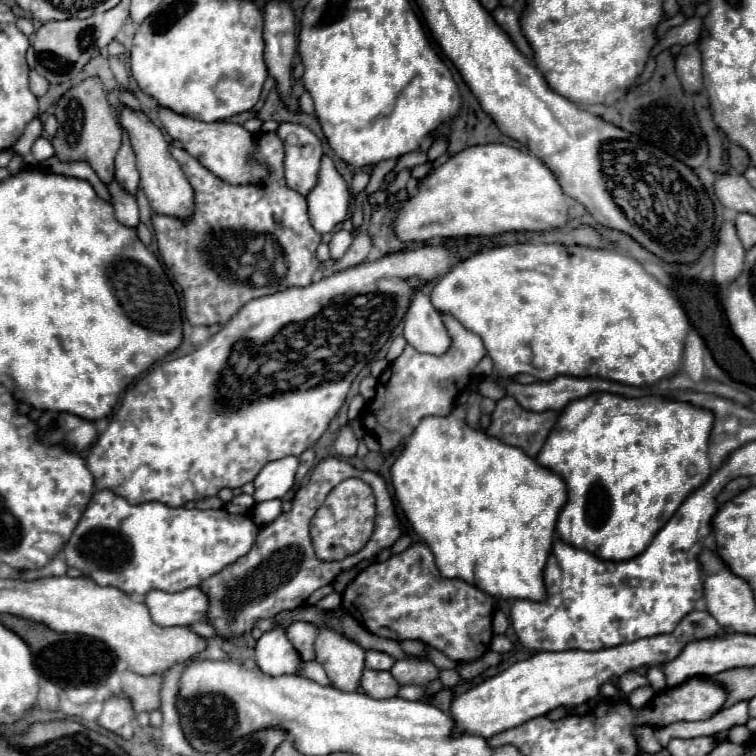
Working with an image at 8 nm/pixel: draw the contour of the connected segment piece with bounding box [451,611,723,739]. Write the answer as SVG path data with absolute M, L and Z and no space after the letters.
M691 611L683 617L683 621L677 625L673 633L667 635L655 635L637 639L633 643L599 649L599 651L557 651L557 653L535 653L525 661L519 661L511 665L509 669L501 671L495 677L485 679L483 683L475 685L473 689L465 691L463 695L457 695L451 703L451 719L453 719L453 731L451 737L459 735L477 735L483 739L489 739L495 733L507 731L511 727L517 727L533 717L547 715L549 711L557 707L577 707L581 703L587 703L599 695L599 687L609 681L613 675L623 675L625 671L633 671L647 665L661 665L695 639L705 639L713 635L721 635L723 629L707 611Z

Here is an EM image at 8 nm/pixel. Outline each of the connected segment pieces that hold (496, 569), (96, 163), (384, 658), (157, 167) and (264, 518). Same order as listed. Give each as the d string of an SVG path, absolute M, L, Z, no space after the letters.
M455 409L451 415L447 417L427 417L419 423L419 427L413 431L413 435L407 439L401 455L397 457L397 461L391 467L391 479L393 479L393 487L395 487L395 497L399 501L399 505L403 507L407 519L411 521L415 533L425 539L425 543L431 547L433 555L435 555L435 563L437 569L443 577L457 577L463 579L467 583L471 583L473 587L481 589L483 593L497 597L497 599L529 599L529 601L543 601L545 599L545 583L543 583L543 569L545 569L545 561L549 557L551 545L553 545L553 537L555 537L555 523L559 517L561 507L567 503L567 487L563 483L563 479L559 475L555 475L551 469L547 467L539 467L539 463L535 459L531 459L525 451L515 449L511 445L501 443L495 437L485 435L483 431L475 431L465 423L465 415L461 409Z
M87 77L57 101L55 117L59 121L57 135L53 137L55 155L63 161L89 161L93 171L99 175L103 183L109 183L115 177L115 155L121 143L121 127L117 123L115 111L107 103L107 95L103 89L101 77Z
M365 651L365 667L367 669L373 669L373 671L387 671L391 669L395 663L393 657L389 657L387 653L381 653L381 651Z
M123 107L123 115L119 115L119 123L129 133L133 151L137 155L137 169L141 175L139 187L147 195L153 213L171 215L171 217L177 217L179 221L189 221L193 215L193 209L195 209L193 187L189 185L179 163L169 153L169 143L165 141L159 127L155 127L145 113L135 113L127 107Z
M271 499L271 501L263 501L263 503L257 503L253 507L253 519L259 527L275 521L279 515L281 515L281 505L283 501L281 499Z

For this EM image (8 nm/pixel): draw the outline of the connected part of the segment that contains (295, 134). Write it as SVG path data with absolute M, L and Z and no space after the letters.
M279 123L275 133L285 149L283 173L287 185L297 193L307 195L319 173L319 161L323 155L321 141L307 127L297 123Z

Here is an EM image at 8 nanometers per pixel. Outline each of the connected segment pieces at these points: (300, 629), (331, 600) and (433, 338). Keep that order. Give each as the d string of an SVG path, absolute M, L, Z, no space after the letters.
M293 623L291 627L287 627L287 639L291 641L291 645L295 647L295 651L303 661L315 659L313 643L317 635L319 635L319 627L313 623Z
M332 593L322 600L320 600L316 606L320 609L331 611L338 608L341 605L341 595L339 593Z
M415 291L411 305L403 317L403 335L419 353L443 355L451 345L451 337L443 327L441 313L431 305L423 291Z

